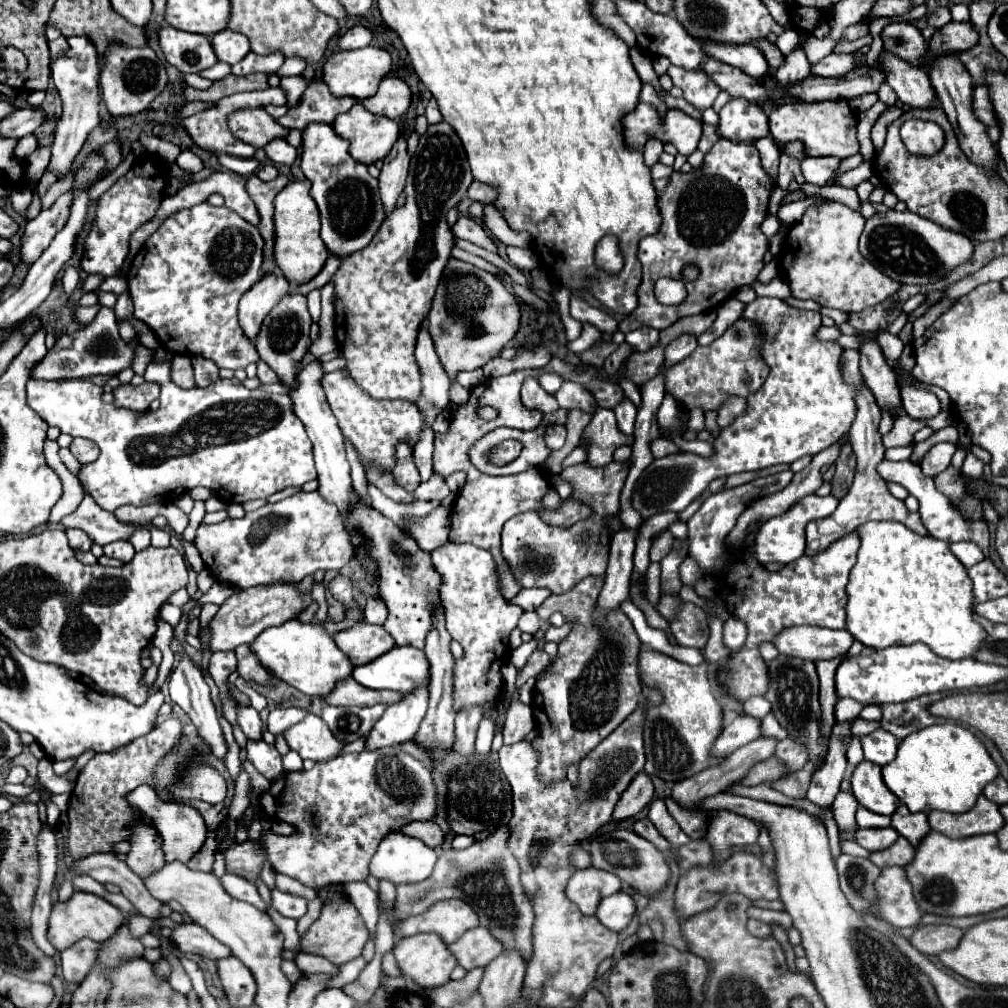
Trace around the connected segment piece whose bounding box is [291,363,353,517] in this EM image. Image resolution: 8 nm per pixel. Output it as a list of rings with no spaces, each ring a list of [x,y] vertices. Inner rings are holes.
[[[313,363],[313,365],[305,367],[297,377],[299,387],[293,391],[291,401],[293,401],[295,415],[303,421],[305,431],[307,431],[311,443],[313,443],[315,467],[317,467],[317,473],[319,473],[319,491],[327,501],[335,503],[339,507],[341,517],[345,517],[345,499],[349,499],[353,495],[353,485],[351,485],[351,475],[349,475],[349,461],[345,459],[345,445],[343,445],[341,429],[337,425],[335,415],[329,411],[325,393],[321,389],[321,377],[323,377],[323,371],[321,371],[319,363]]]

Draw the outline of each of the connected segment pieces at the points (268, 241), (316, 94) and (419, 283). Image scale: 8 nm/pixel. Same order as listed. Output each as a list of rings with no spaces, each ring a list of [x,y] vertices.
[[[249,175],[245,189],[249,193],[249,197],[253,199],[261,223],[259,223],[259,231],[261,237],[265,239],[265,259],[261,265],[261,275],[279,275],[281,271],[277,269],[277,265],[273,263],[273,239],[275,239],[275,227],[273,227],[273,199],[275,195],[287,185],[287,177],[279,175],[277,179],[265,183],[261,179],[257,179],[255,175]]]
[[[311,81],[297,107],[289,109],[277,123],[287,129],[303,131],[309,123],[333,123],[339,113],[349,111],[357,99],[335,97],[323,81]]]
[[[447,123],[429,125],[411,159],[405,185],[407,203],[385,219],[369,247],[343,259],[333,277],[335,337],[347,359],[349,375],[373,399],[417,401],[421,395],[421,375],[413,353],[417,325],[431,309],[441,271],[455,247],[447,211],[465,199],[471,181],[471,167],[459,135]]]

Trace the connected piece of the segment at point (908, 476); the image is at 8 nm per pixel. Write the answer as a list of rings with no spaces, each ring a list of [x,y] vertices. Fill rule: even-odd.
[[[883,459],[881,465],[877,465],[877,473],[879,473],[885,481],[903,485],[903,487],[919,501],[921,521],[925,523],[925,529],[929,531],[931,537],[937,537],[937,539],[947,541],[947,543],[955,543],[955,541],[975,541],[975,543],[983,549],[983,553],[989,555],[989,531],[987,531],[985,521],[973,521],[973,523],[965,521],[965,519],[959,515],[959,511],[949,503],[949,499],[937,491],[935,479],[929,477],[929,475],[925,475],[917,463],[911,463],[911,461],[887,461],[887,459]]]

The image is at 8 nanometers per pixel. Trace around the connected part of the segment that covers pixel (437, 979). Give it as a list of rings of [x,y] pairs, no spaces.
[[[433,933],[399,939],[393,947],[393,955],[403,977],[413,979],[421,989],[441,987],[449,981],[451,971],[457,965],[455,955],[441,943],[441,937]]]

